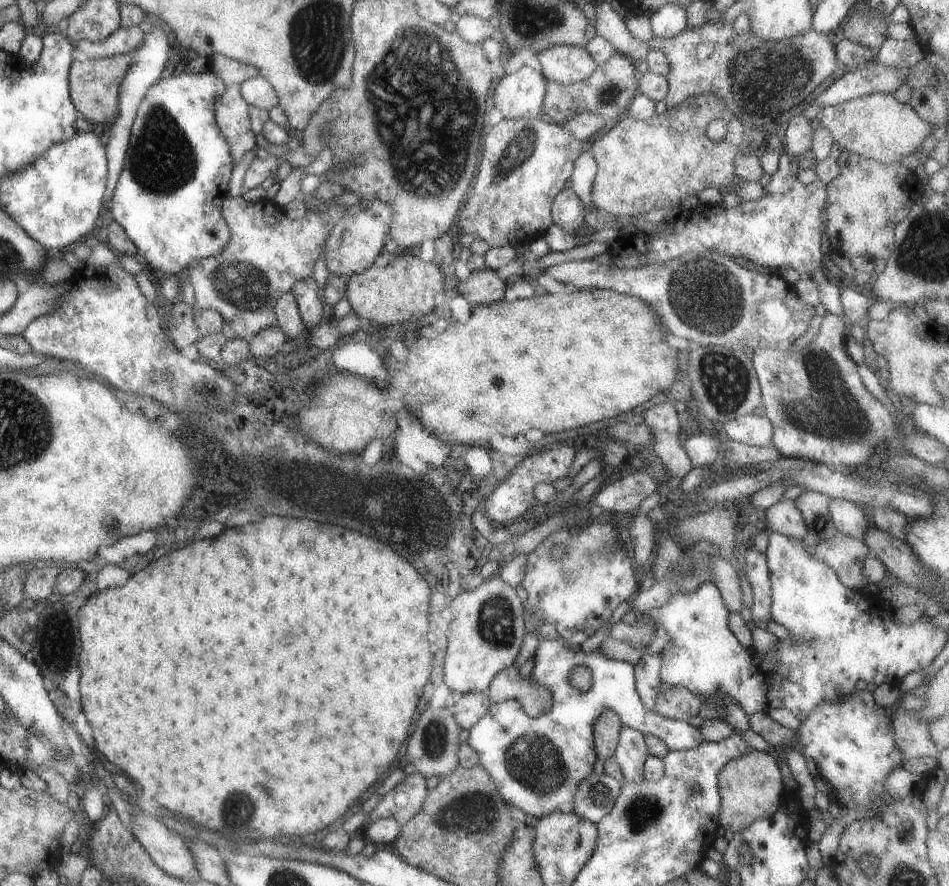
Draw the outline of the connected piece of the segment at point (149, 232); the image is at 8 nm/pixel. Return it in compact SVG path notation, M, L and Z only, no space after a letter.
M180 70L173 72L171 76L166 78L159 77L145 92L145 96L141 98L139 106L131 123L127 148L125 150L125 156L123 158L123 168L117 178L115 188L109 198L109 216L115 221L125 233L125 236L135 245L137 253L141 255L141 261L146 266L153 270L159 270L164 274L170 274L171 277L183 277L186 275L188 268L194 265L197 261L201 261L202 258L210 256L217 256L227 244L229 244L229 232L221 216L220 200L223 197L227 197L226 184L229 180L229 175L232 171L231 156L229 154L229 146L225 142L222 134L219 132L219 128L215 124L215 117L213 114L213 106L215 106L215 100L219 95L222 95L224 91L224 82L217 78L210 70L196 74L182 73Z

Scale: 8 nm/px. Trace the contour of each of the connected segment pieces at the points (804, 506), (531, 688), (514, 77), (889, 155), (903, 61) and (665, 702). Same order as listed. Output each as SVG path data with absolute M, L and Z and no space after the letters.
M804 490L792 500L804 522L804 532L808 544L814 545L827 540L836 533L827 512L829 497L812 490Z
M514 663L491 678L486 694L491 704L507 699L517 700L529 718L545 714L551 706L549 690L533 682L530 676L519 676L519 667Z
M521 66L515 72L503 75L491 87L488 103L500 111L503 120L538 117L546 82L539 70Z
M880 92L823 107L815 118L814 125L825 126L827 134L840 150L885 164L900 162L903 156L912 155L933 129L915 114L909 104L901 104L892 94Z
M885 39L877 49L874 61L891 68L911 68L923 59L925 53L916 40L902 41Z
M660 683L654 700L653 711L665 718L682 720L687 723L689 718L697 714L699 706L701 706L700 696L691 694L690 690Z

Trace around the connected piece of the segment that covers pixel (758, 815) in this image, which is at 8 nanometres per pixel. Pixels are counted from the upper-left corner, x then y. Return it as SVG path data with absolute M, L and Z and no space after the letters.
M751 748L749 752L730 760L717 774L719 814L717 820L724 830L739 832L756 820L769 818L779 806L783 788L777 761L763 751Z

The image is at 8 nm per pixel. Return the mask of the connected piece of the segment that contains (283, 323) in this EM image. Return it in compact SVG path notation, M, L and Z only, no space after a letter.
M290 291L284 292L275 300L273 311L277 328L285 334L287 341L305 334L294 296Z

